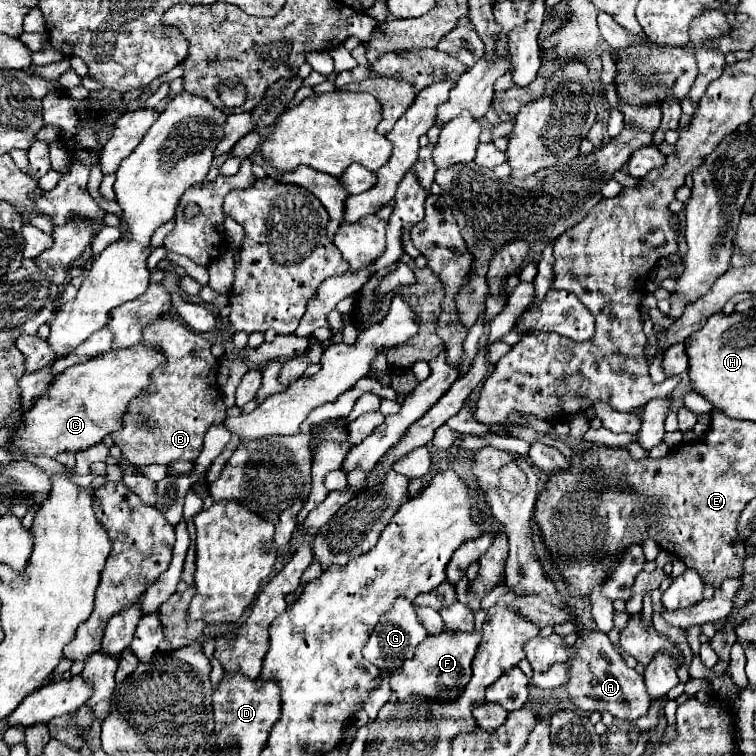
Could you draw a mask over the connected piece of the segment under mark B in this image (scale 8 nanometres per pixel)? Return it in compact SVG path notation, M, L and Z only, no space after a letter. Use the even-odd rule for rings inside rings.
M156 318L142 328L142 344L166 356L160 374L150 374L156 392L136 396L122 416L122 430L112 432L124 458L136 466L172 464L178 460L196 462L202 440L210 426L226 420L226 406L216 382L218 360L210 354L210 342L174 318Z

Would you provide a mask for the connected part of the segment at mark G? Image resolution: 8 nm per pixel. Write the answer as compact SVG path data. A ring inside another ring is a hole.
M396 598L394 606L390 612L386 612L380 618L380 624L376 624L368 644L364 646L364 658L374 664L378 670L382 670L386 676L398 668L402 668L404 660L414 658L414 650L418 648L418 644L428 636L428 632L424 632L424 626L416 620L416 612L414 612L414 604L410 600L404 598Z

